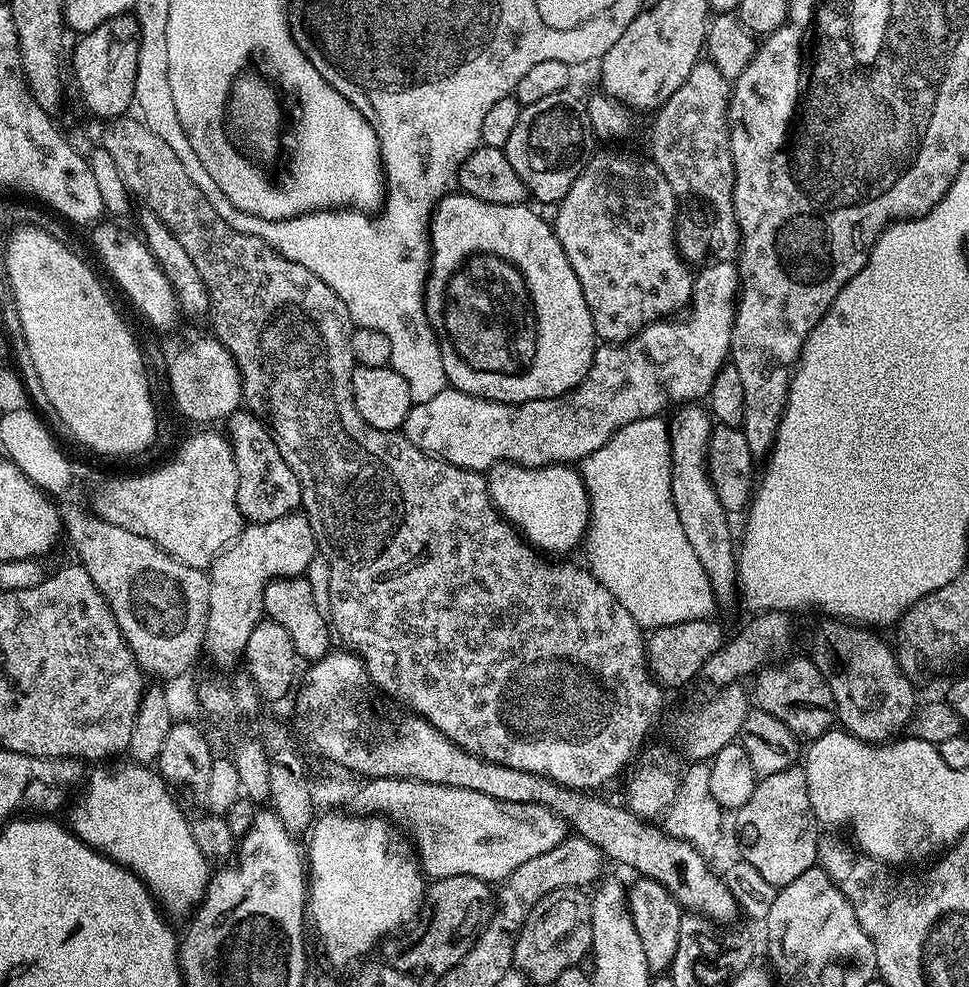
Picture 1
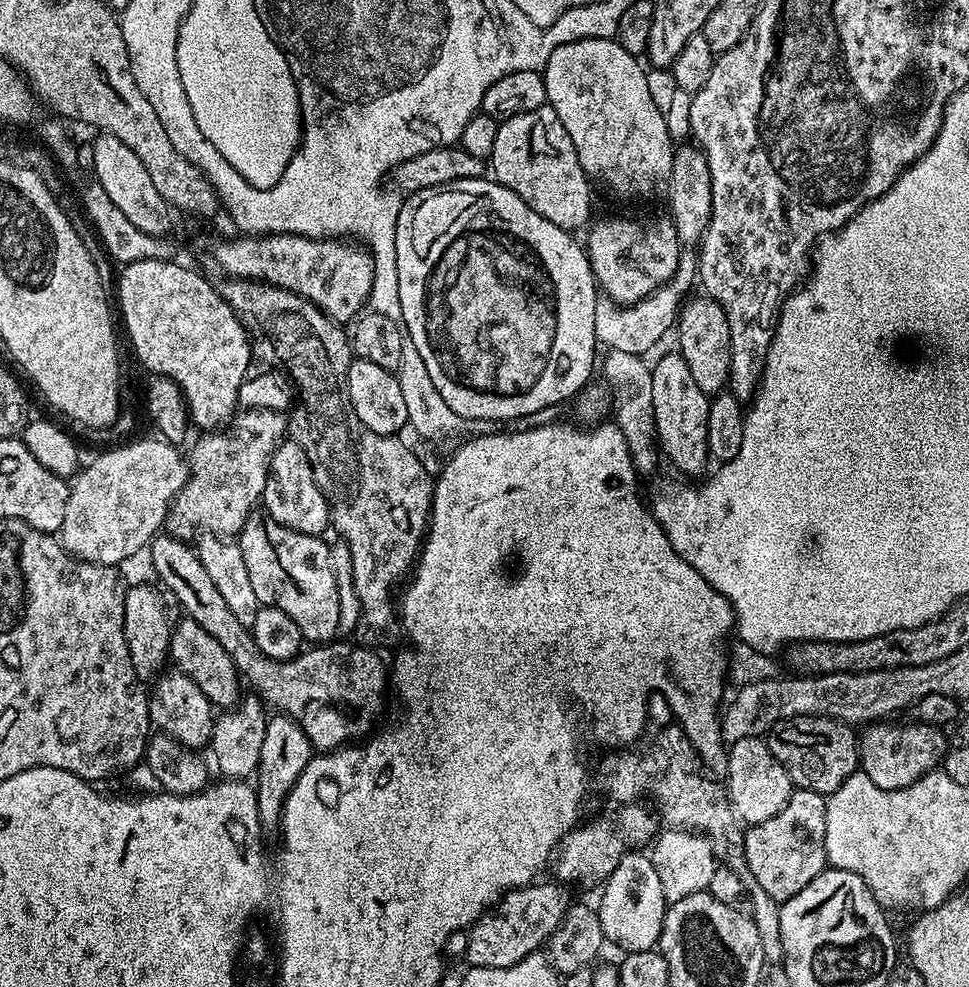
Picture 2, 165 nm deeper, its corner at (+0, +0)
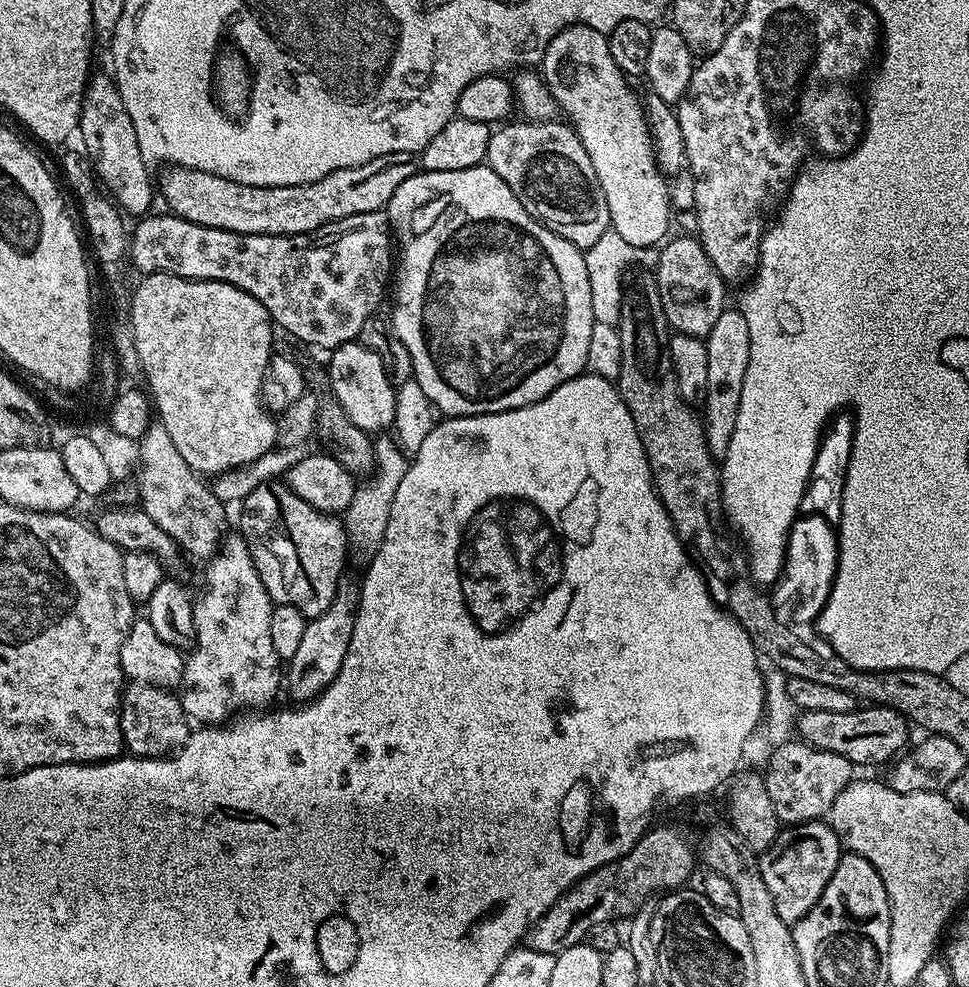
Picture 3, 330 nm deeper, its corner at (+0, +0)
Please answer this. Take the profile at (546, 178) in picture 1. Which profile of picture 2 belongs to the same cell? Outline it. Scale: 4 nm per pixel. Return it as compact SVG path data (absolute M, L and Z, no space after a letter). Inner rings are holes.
M545 106L530 110L500 124L490 157L490 172L496 183L514 190L526 206L542 214L542 218L554 226L583 229L593 219L593 185L582 170L582 162L578 162L574 142L570 142L562 118L558 118L552 108Z

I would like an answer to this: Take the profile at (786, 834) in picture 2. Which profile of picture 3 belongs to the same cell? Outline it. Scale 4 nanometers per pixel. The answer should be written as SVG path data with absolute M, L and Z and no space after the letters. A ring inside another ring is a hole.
M823 819L793 824L781 831L759 857L758 863L762 882L766 882L766 890L770 890L770 898L774 898L774 910L778 910L778 918L782 918L782 922L791 926L810 914L814 902L822 898L822 890L826 890L841 855L842 841L831 823Z

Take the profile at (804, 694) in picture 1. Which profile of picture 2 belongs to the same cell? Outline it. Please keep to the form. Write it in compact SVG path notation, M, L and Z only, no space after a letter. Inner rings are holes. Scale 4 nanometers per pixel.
M795 716L793 720L777 724L773 731L767 733L766 739L770 754L778 758L797 789L834 793L846 778L857 771L860 762L858 736L853 725L831 720L829 716Z

